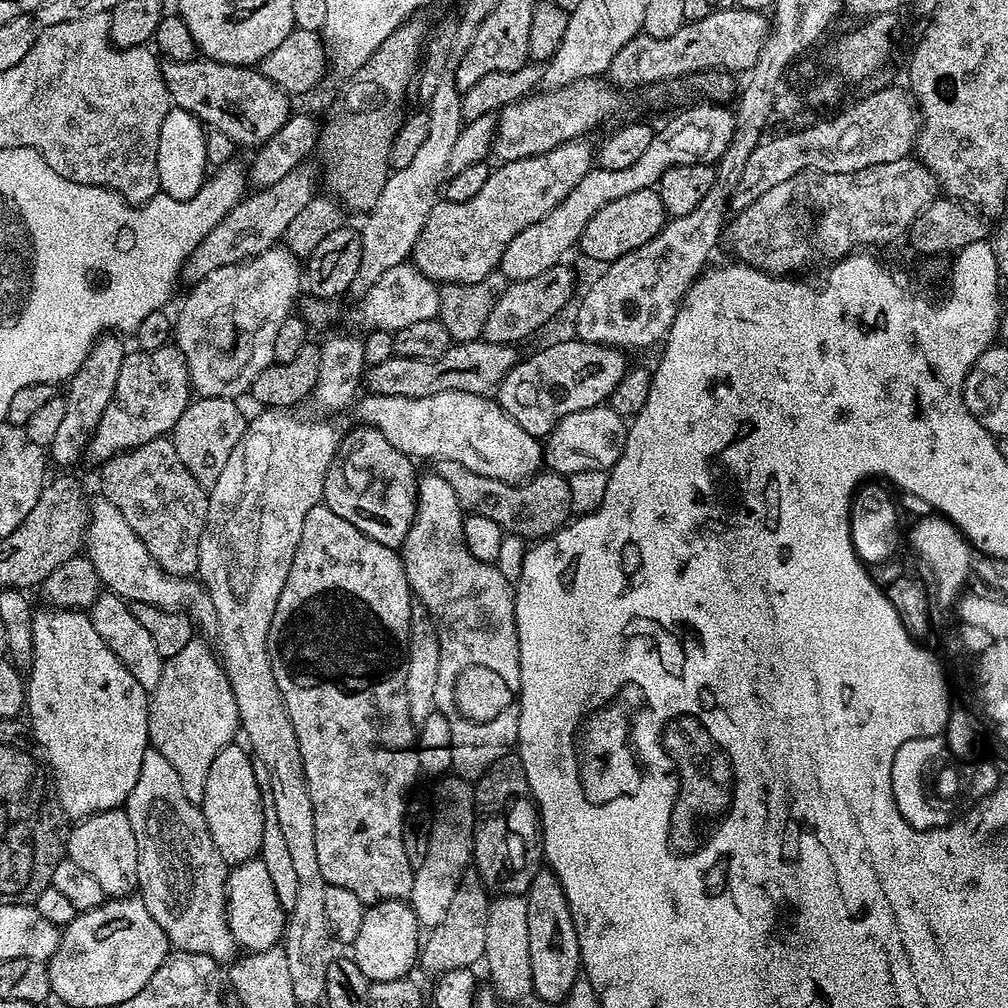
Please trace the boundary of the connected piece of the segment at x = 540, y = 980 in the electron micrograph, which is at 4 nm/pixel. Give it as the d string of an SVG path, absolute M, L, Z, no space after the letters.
M541 870L530 882L526 893L526 934L530 938L530 974L535 999L555 1005L567 996L581 975L578 934L566 902L560 879L551 870Z

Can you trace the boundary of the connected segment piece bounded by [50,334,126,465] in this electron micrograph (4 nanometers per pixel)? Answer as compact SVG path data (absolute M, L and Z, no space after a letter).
M116 334L100 335L92 343L86 362L67 381L68 392L64 396L66 414L50 443L50 460L53 465L72 464L79 456L85 455L90 438L98 426L98 418L102 418L102 410L106 410L110 398L114 398L114 386L118 386L118 370L122 370L126 355L126 347L120 340L123 339Z

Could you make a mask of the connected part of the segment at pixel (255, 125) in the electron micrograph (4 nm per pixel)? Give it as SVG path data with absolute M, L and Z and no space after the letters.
M207 58L184 59L173 59L168 64L165 63L162 68L168 98L175 107L186 110L208 128L222 130L222 134L226 134L226 138L230 138L237 146L244 146L244 144L259 146L274 134L278 134L278 130L282 130L290 115L290 109L288 109L290 96L270 78L263 76L261 71L252 66L219 64L217 60Z

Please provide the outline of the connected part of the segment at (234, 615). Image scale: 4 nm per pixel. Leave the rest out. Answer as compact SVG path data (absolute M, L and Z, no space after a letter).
M264 410L261 412L264 412L261 416L256 416L253 420L251 417L245 423L242 438L238 438L238 446L234 446L234 450L230 450L230 458L226 458L226 467L223 468L222 474L218 474L218 482L214 482L214 486L208 492L208 520L204 524L202 538L200 539L200 549L198 550L198 580L210 594L210 602L214 602L214 610L216 611L215 631L217 633L220 632L220 644L224 647L224 656L222 652L222 667L228 674L228 681L234 694L234 702L238 706L240 728L243 735L244 732L248 735L249 745L247 744L247 747L250 749L251 755L255 759L260 760L262 766L266 766L270 790L274 794L274 810L278 817L278 827L282 830L282 838L286 842L296 877L298 877L298 898L294 901L294 906L286 916L282 947L286 954L288 969L290 970L290 982L294 982L294 998L297 1005L304 1006L304 1004L321 1003L324 1000L326 970L328 969L330 959L328 940L331 941L333 935L330 926L326 922L325 895L328 884L322 878L322 870L318 866L318 850L314 843L314 804L310 802L310 790L306 790L306 776L304 774L304 767L302 766L302 756L298 750L298 736L294 734L294 726L290 722L290 714L286 710L284 699L278 690L278 682L274 678L274 670L268 657L268 635L270 634L270 622L274 618L274 606L282 594L282 586L286 586L286 574L290 574L290 566L294 562L294 554L298 550L298 542L302 538L302 522L306 522L306 514L310 514L312 507L315 504L321 503L324 494L326 470L336 456L338 432L336 436L335 426L327 424L324 420L303 420L300 416L292 416L296 414L288 410Z

